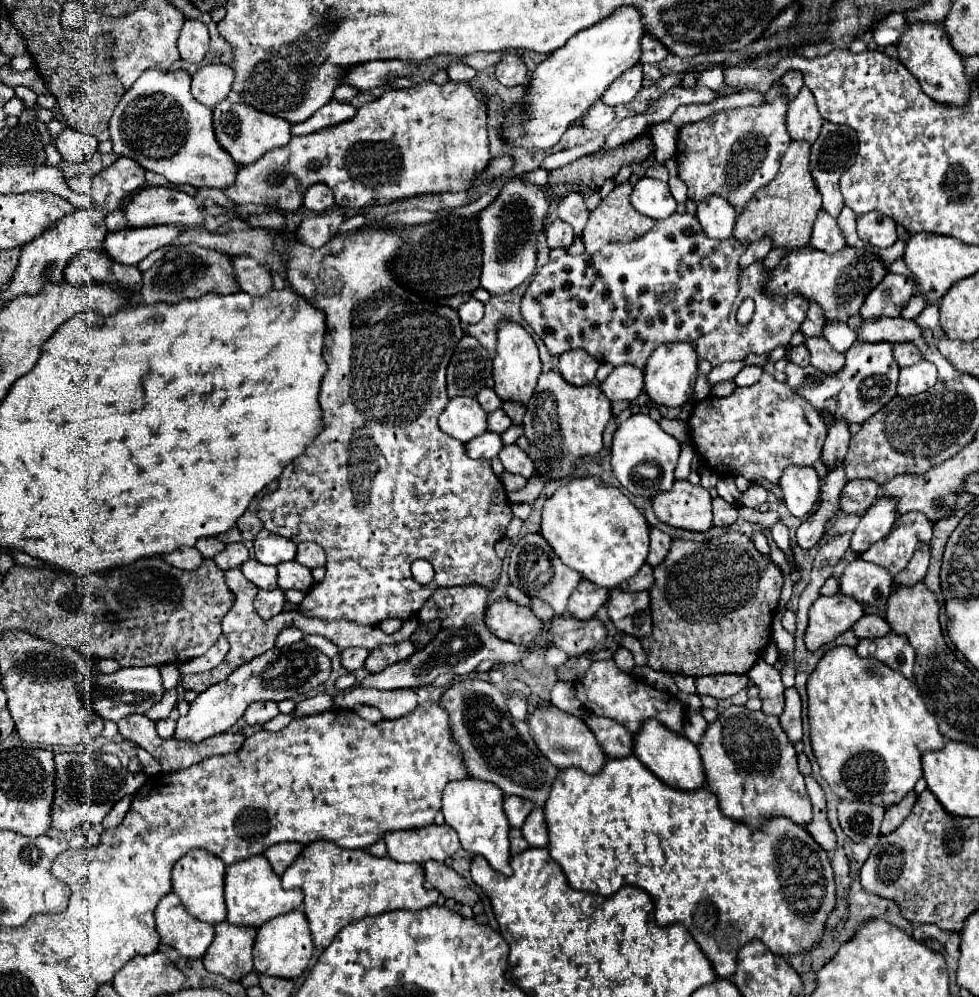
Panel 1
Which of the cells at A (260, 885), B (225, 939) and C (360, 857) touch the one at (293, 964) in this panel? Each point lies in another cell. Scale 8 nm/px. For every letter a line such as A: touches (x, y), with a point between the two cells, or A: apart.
A: touches (279, 914)
B: touches (252, 950)
C: touches (309, 928)

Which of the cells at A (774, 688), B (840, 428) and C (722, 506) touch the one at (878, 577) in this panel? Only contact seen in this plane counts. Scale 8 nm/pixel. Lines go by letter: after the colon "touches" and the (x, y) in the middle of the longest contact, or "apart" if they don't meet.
A: apart
B: apart
C: apart

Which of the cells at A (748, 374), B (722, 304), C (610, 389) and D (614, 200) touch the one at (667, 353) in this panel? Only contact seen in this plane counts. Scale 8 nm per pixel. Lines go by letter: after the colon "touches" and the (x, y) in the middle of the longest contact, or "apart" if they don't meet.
A: apart
B: touches (666, 342)
C: touches (643, 379)
D: apart

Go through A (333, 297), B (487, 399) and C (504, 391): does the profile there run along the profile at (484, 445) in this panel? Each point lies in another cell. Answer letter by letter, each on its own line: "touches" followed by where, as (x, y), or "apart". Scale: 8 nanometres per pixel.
A: touches (473, 458)
B: apart
C: apart

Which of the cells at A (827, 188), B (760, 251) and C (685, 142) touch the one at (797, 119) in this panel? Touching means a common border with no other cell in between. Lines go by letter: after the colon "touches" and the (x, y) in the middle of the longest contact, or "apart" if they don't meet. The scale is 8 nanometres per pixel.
A: touches (819, 132)
B: apart
C: touches (786, 122)

